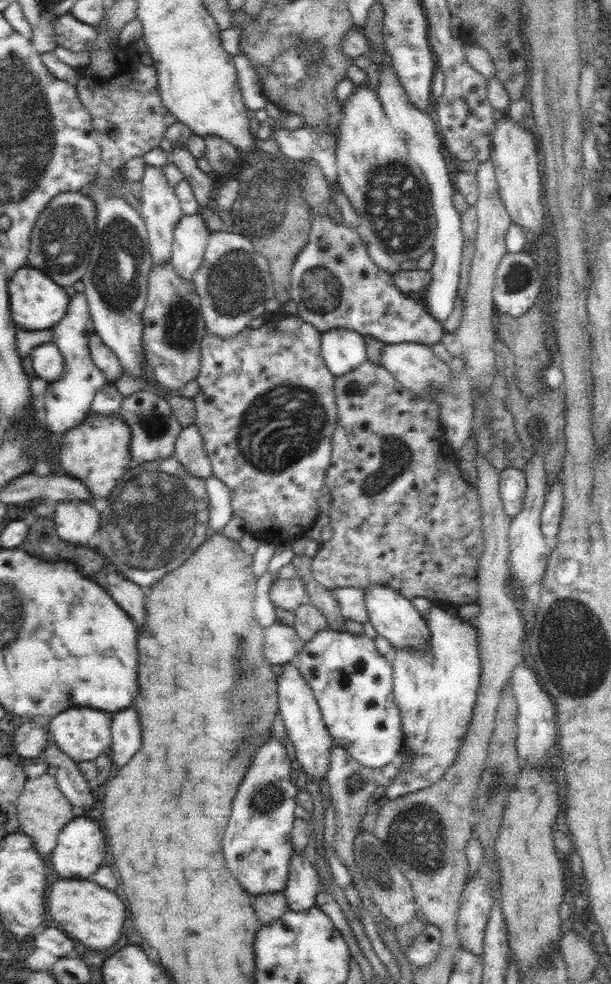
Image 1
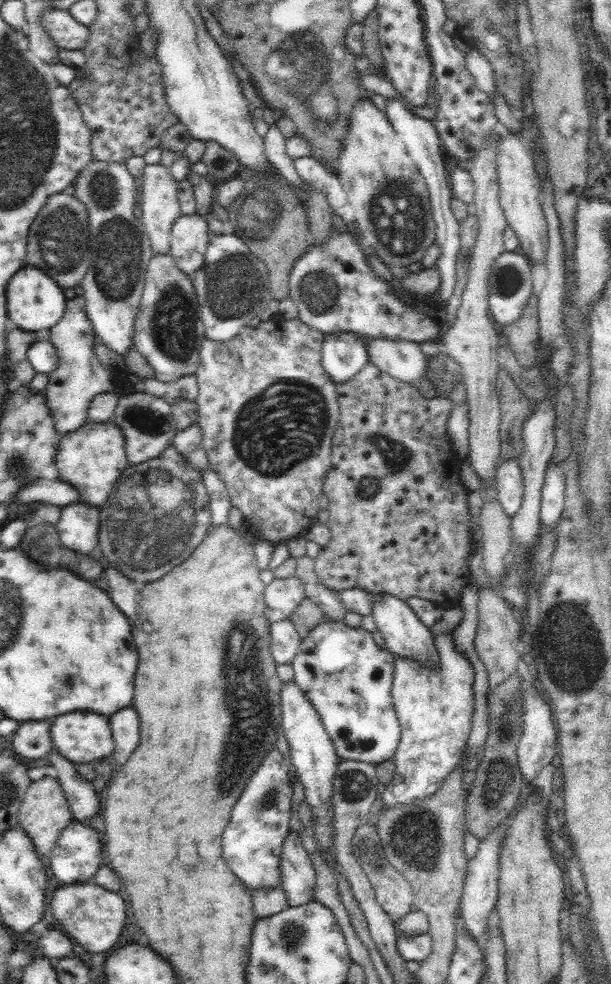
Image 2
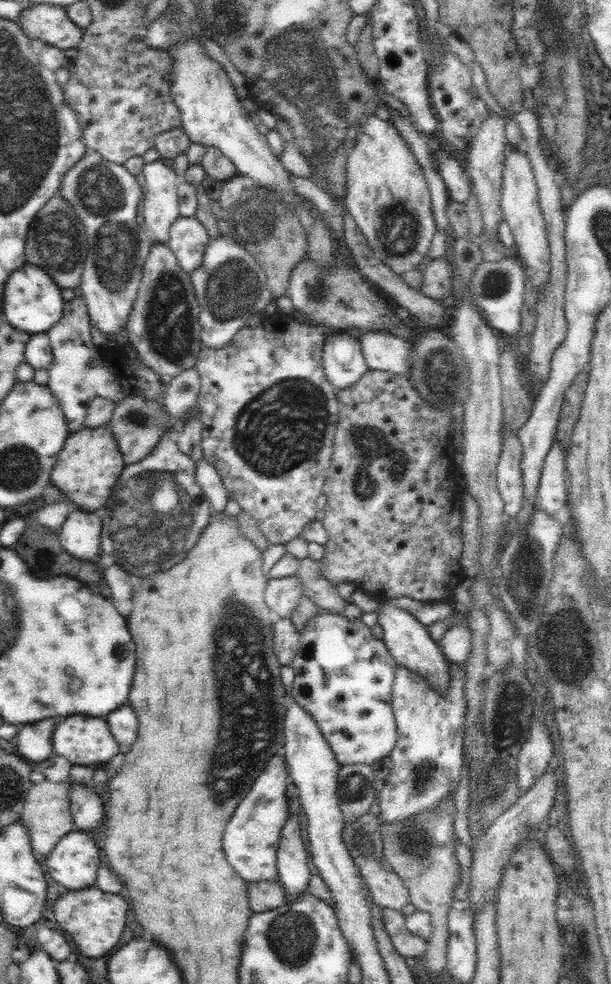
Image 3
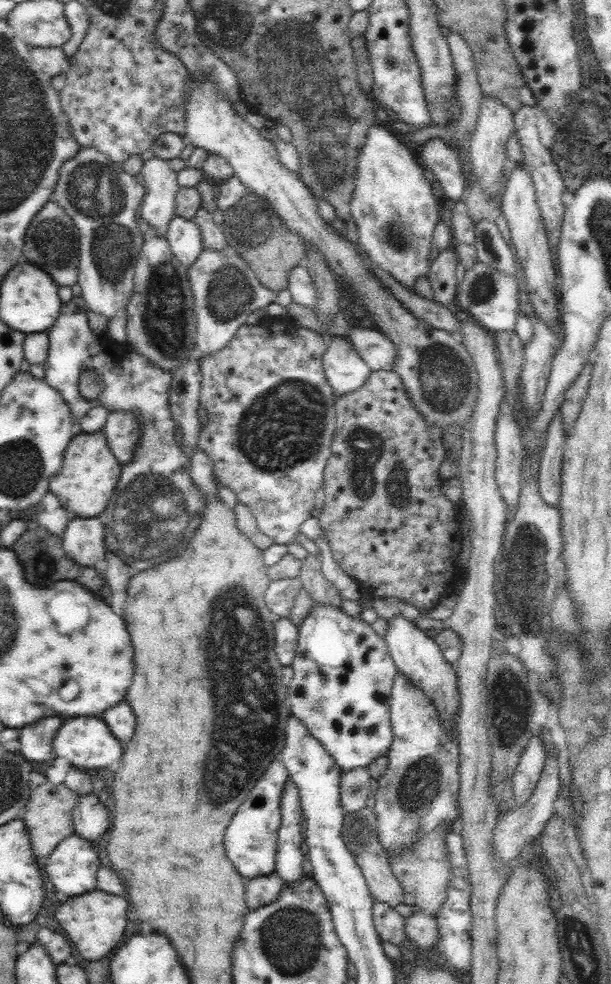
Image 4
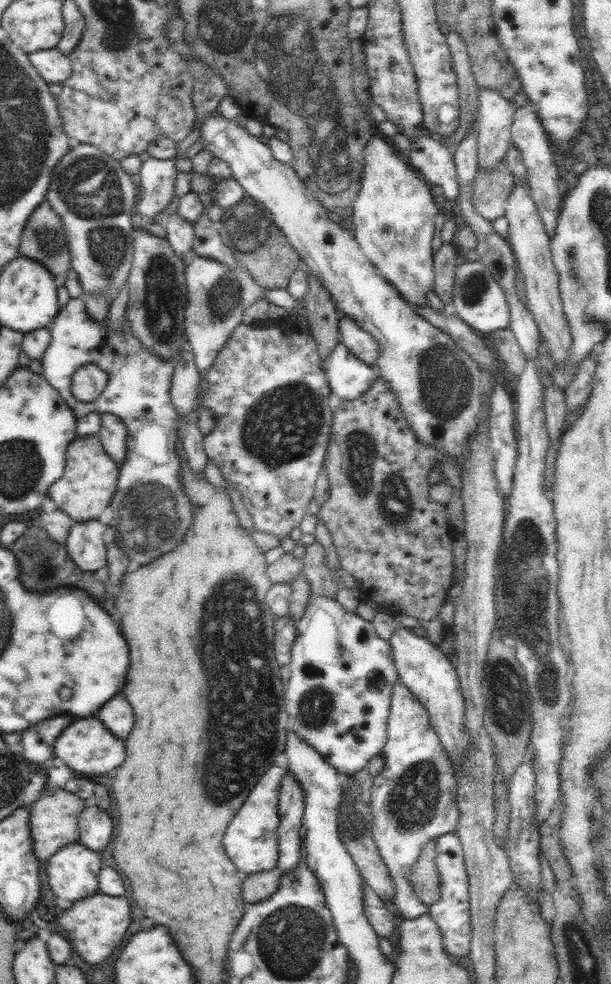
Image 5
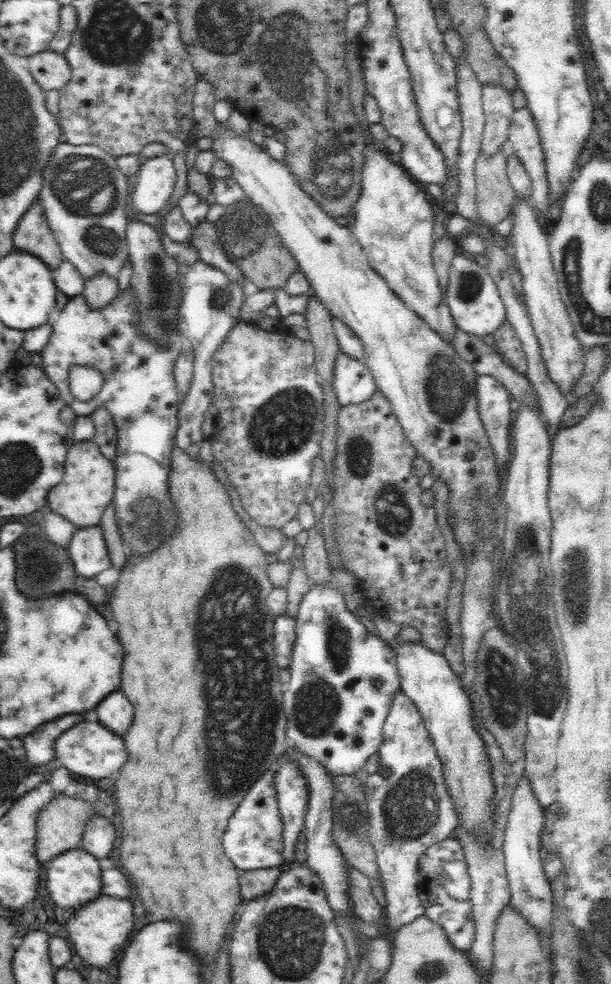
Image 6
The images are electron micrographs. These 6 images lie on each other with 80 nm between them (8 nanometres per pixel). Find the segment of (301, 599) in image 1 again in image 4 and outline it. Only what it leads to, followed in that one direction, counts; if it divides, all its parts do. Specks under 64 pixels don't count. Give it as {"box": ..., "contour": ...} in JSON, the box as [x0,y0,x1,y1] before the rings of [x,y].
{"box":[265,577,302,618],"contour":[[[299,577],[269,581],[265,592],[268,609],[279,617],[289,618],[296,596],[302,588],[301,582],[302,578]]]}

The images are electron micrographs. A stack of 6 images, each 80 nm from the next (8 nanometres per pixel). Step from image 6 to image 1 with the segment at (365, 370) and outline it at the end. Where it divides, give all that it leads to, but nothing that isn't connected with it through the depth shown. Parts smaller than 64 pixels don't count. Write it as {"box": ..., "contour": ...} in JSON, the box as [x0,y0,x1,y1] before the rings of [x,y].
{"box":[321,328,367,377],"contour":[[[347,328],[322,333],[321,353],[328,370],[336,377],[356,370],[367,360],[365,337]]]}

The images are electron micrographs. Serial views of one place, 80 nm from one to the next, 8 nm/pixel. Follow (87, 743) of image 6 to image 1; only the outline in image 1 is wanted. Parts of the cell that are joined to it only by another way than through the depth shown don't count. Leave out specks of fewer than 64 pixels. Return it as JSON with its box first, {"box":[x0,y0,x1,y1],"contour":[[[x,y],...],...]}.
{"box":[47,707,112,763],"contour":[[[72,707],[60,712],[56,718],[52,718],[52,722],[47,727],[58,748],[79,763],[93,761],[104,752],[110,752],[108,748],[112,746],[112,738],[110,738],[112,719],[112,715],[108,712],[92,710],[90,707]]]}

